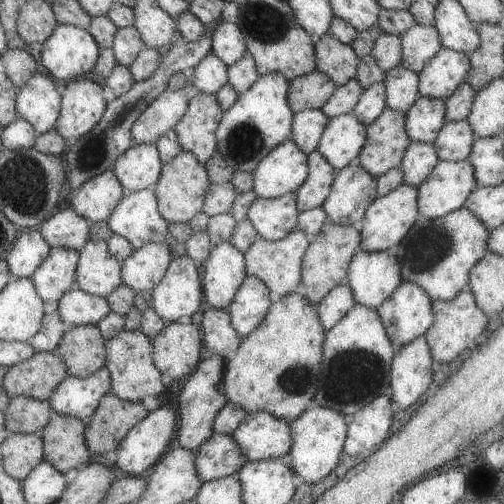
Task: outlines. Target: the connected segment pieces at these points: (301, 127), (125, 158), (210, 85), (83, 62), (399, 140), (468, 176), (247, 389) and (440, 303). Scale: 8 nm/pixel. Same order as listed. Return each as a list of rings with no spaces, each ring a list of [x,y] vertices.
[[[304,109],[294,113],[291,121],[290,139],[295,146],[308,155],[315,151],[328,118],[321,109]]]
[[[132,144],[112,166],[125,192],[151,188],[158,179],[162,162],[154,144]]]
[[[210,52],[193,66],[191,82],[198,92],[214,94],[221,86],[227,83],[227,67],[226,64],[223,64],[221,60]]]
[[[56,24],[42,42],[39,60],[54,80],[68,82],[95,64],[99,47],[85,29]]]
[[[383,108],[381,114],[365,127],[365,144],[356,162],[371,174],[379,174],[398,166],[410,140],[405,134],[405,116],[401,112]]]
[[[466,159],[453,162],[438,160],[433,170],[421,181],[417,188],[417,218],[439,218],[453,210],[457,210],[463,206],[463,202],[467,200],[467,196],[476,187],[475,178],[473,176],[473,168]]]
[[[297,292],[281,296],[269,305],[257,328],[240,338],[239,346],[230,359],[225,361],[221,376],[221,392],[225,400],[233,406],[243,408],[247,413],[267,412],[273,418],[290,423],[311,406],[311,398],[317,388],[324,334],[325,330],[319,326],[319,320],[315,316],[315,308],[307,304],[305,298],[301,298]]]
[[[467,286],[451,300],[433,300],[431,306],[433,308],[433,322],[425,330],[424,336],[427,340],[431,360],[439,362],[439,364],[449,362],[451,358],[457,356],[457,352],[463,352],[469,346],[469,342],[473,342],[489,322],[488,316],[477,308],[473,295]]]

